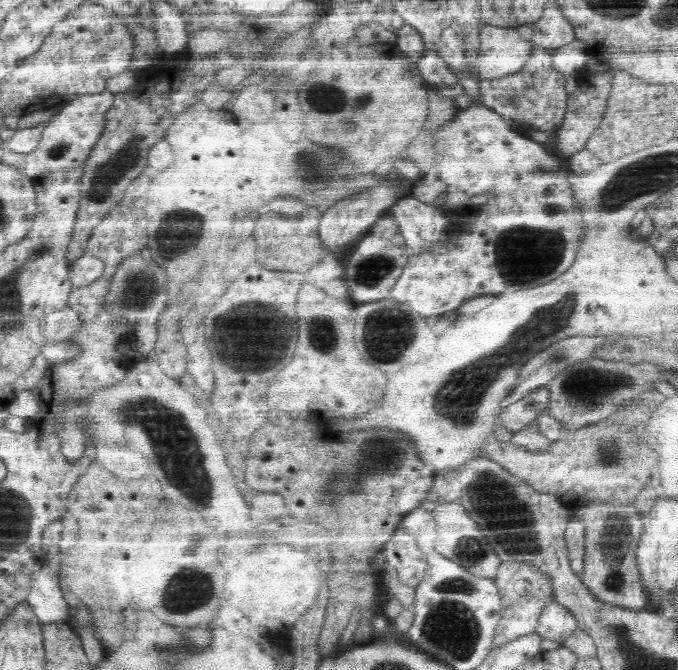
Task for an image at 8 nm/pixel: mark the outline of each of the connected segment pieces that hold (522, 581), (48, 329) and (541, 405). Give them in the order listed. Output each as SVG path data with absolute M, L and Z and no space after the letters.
M504 562L495 578L499 595L502 597L500 620L493 640L493 648L499 649L517 638L536 633L537 622L547 603L552 602L550 577L538 573L532 565Z
M66 306L48 314L41 320L41 332L48 342L66 341L80 328L80 317L72 308Z
M544 387L521 401L503 407L497 415L498 423L496 424L501 435L507 436L522 430L534 418L545 413L549 399L550 391L548 387Z

